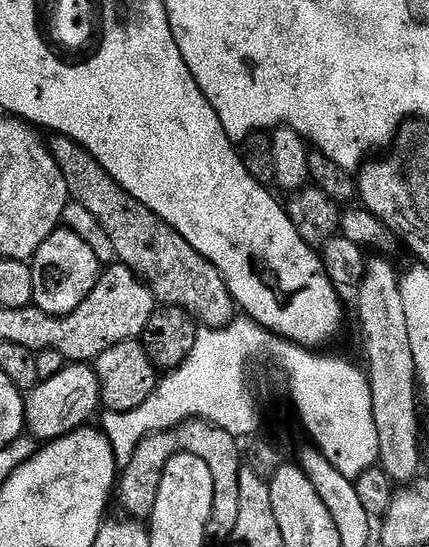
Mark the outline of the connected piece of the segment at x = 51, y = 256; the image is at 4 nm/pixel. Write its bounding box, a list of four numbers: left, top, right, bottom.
[30,226,101,316]

